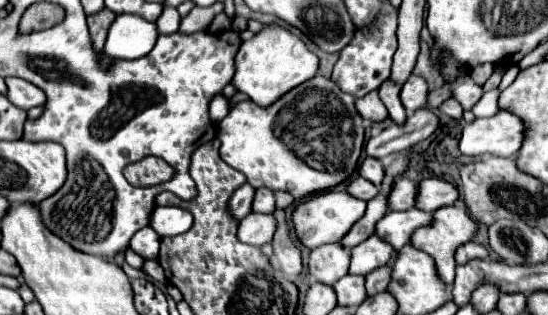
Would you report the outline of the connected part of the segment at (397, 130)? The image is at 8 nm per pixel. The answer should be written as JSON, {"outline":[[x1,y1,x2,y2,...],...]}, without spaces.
{"outline":[[420,108,418,112,410,114,404,124,392,124,384,128,378,136,370,138,366,144,366,154,372,158,384,158,396,152,404,152,414,144,428,138,438,128,438,118,430,112]]}

